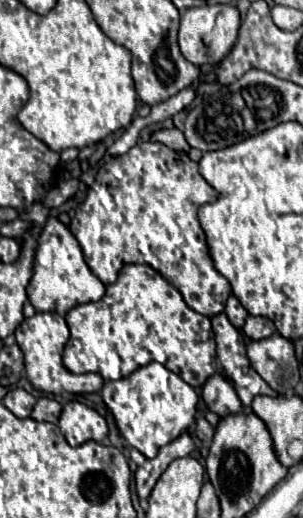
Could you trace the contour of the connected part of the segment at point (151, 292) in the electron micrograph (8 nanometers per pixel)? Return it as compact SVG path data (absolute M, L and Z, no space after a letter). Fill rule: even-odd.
M127 263L127 265L119 271L117 281L111 283L111 285L107 285L107 295L103 295L103 297L101 297L99 301L95 301L95 303L85 303L85 305L73 307L73 309L65 315L65 321L67 321L67 325L69 325L71 337L69 337L69 343L65 345L63 351L63 364L71 373L91 373L91 371L93 371L93 373L101 373L105 379L123 379L123 377L127 377L129 373L133 373L137 367L143 367L143 365L147 365L147 363L151 363L151 361L157 361L157 363L163 363L169 371L177 373L177 375L179 375L185 383L189 383L191 387L201 387L201 385L207 381L207 377L211 377L211 375L215 373L215 341L213 341L213 335L211 335L211 321L209 321L209 317L193 311L193 309L183 301L183 295L181 295L169 281L165 281L153 267L149 267L149 265Z

